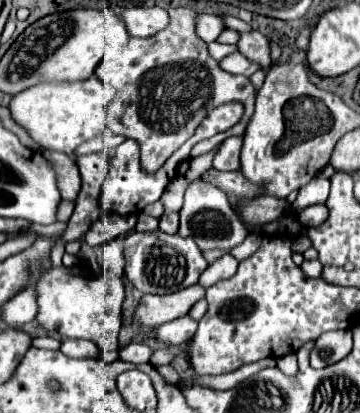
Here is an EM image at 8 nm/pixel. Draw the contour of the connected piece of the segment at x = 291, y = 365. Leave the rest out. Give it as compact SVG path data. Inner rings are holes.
M290 354L290 356L282 356L282 358L278 358L278 368L280 368L282 372L286 372L288 376L294 376L294 372L298 372L296 354Z

